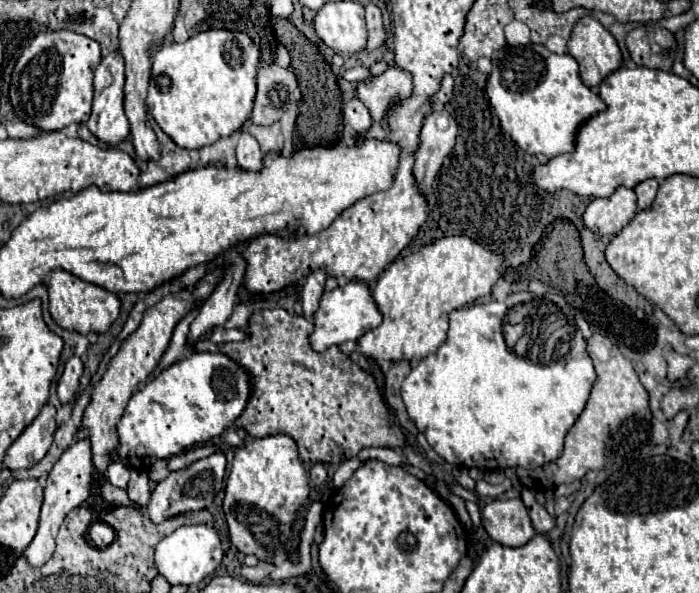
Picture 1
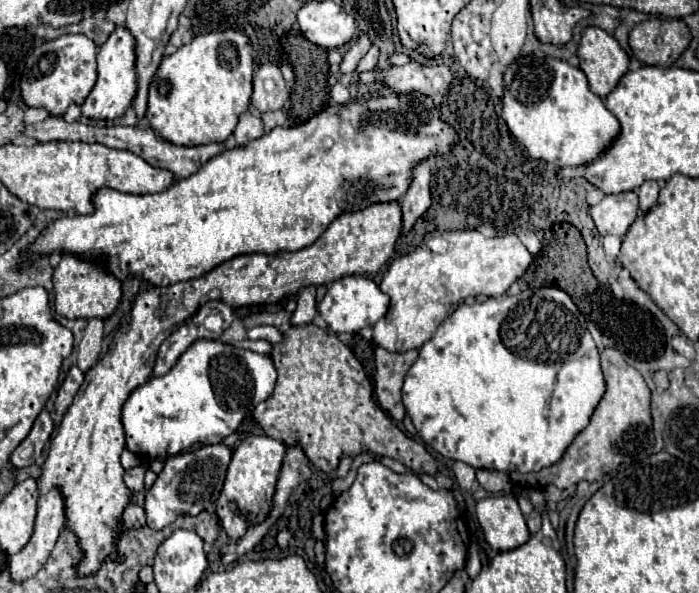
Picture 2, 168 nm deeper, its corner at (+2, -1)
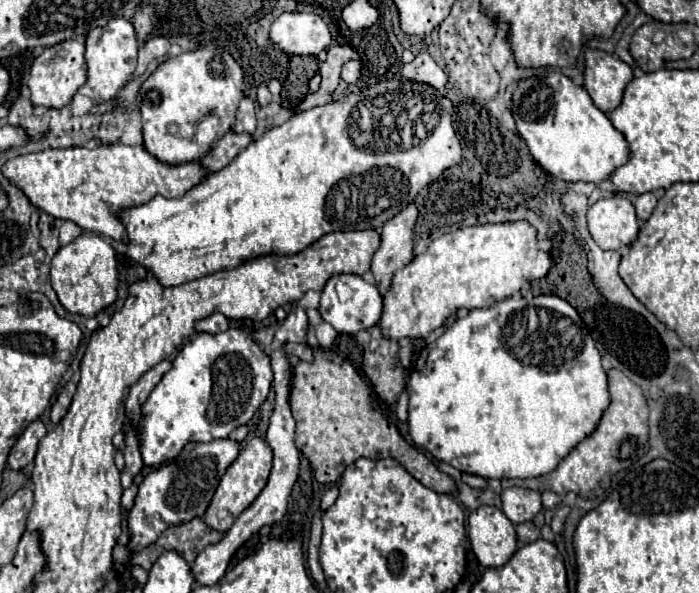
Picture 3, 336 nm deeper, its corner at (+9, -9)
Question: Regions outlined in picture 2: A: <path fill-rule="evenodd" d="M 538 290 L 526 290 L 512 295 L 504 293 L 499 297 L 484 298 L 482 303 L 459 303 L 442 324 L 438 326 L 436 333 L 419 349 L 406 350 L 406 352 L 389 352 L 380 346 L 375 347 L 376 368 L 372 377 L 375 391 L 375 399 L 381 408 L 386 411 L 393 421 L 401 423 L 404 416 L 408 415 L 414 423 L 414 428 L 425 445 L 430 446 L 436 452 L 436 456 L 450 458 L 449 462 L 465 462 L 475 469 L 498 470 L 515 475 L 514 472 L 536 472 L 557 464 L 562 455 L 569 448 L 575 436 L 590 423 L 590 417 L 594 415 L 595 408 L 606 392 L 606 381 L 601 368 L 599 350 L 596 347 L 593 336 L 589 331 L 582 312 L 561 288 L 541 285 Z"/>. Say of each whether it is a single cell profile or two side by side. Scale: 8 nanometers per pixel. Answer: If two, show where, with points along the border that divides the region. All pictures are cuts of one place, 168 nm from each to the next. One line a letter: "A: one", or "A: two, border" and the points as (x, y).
A: two, border (418, 349), (417, 357), (407, 369), (402, 382), (401, 398), (404, 411), (407, 414)

